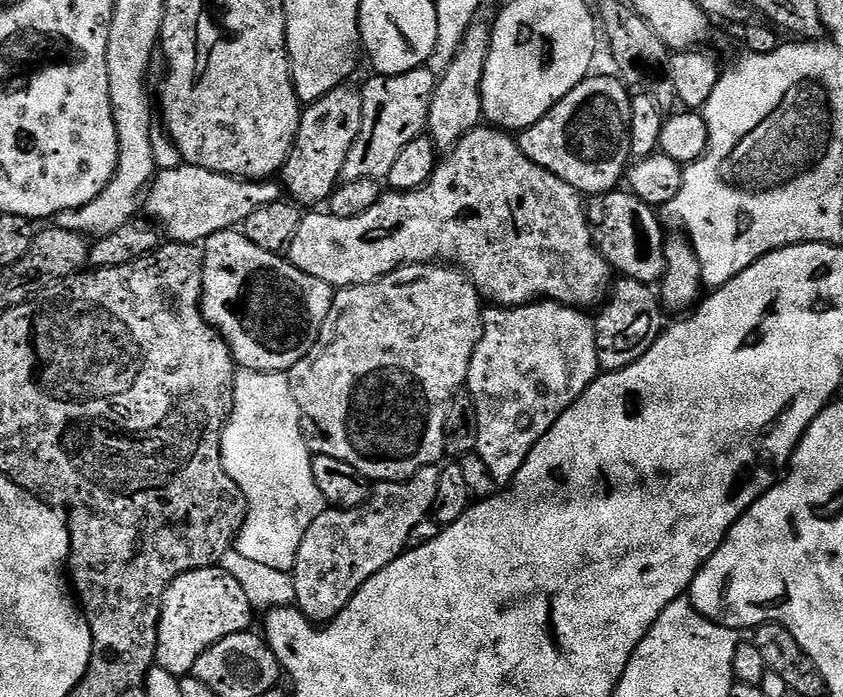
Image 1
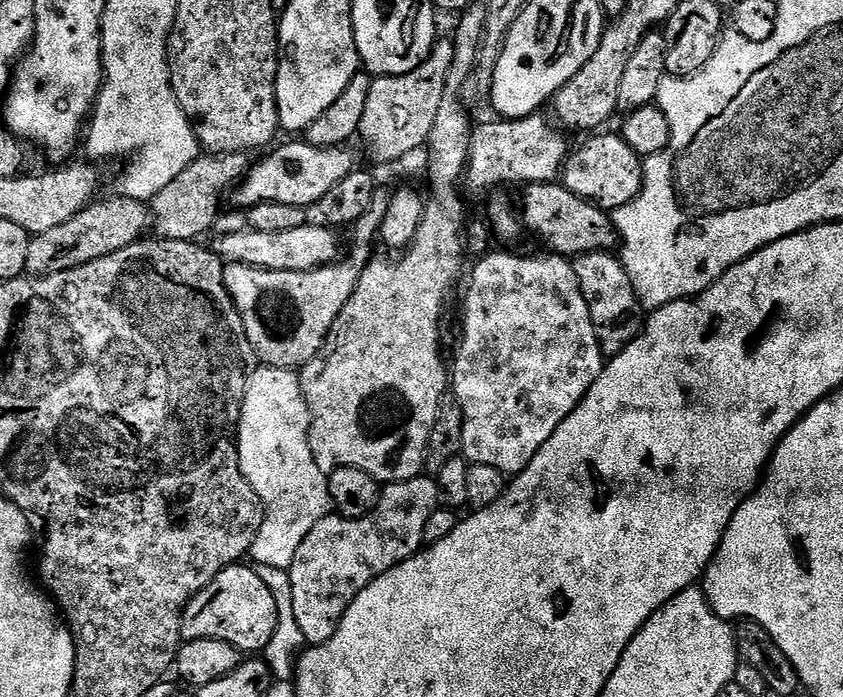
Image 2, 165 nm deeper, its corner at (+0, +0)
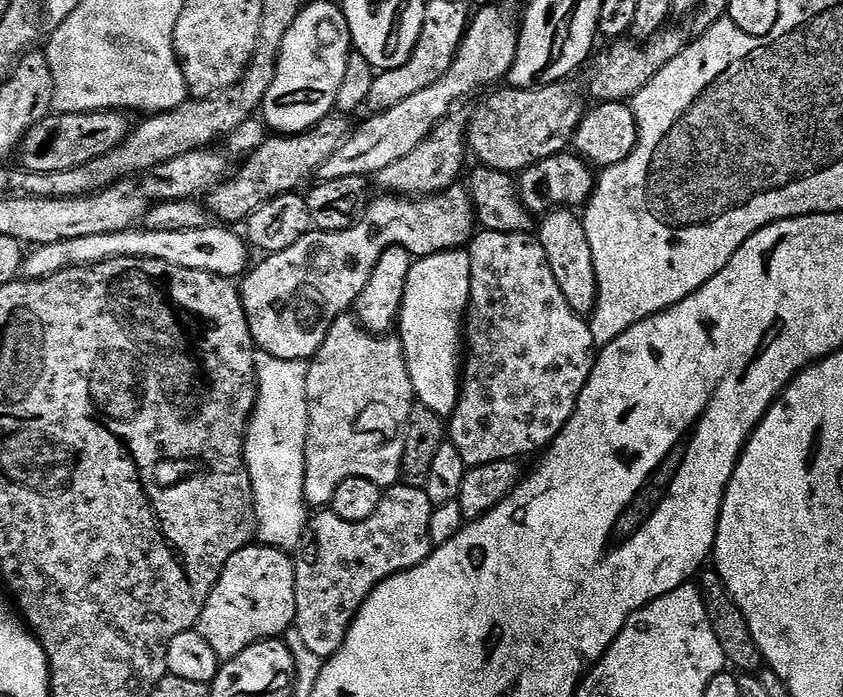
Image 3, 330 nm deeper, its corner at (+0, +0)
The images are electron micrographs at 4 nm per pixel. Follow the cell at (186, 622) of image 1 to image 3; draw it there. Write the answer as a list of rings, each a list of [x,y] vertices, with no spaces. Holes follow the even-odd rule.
[[[253,542],[238,550],[206,598],[198,630],[221,661],[232,660],[259,640],[275,640],[296,622],[296,561],[283,548]]]

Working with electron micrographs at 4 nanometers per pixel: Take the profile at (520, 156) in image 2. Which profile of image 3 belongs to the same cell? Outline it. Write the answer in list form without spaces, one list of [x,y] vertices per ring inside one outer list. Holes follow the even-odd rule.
[[[454,183],[445,192],[423,198],[401,198],[395,194],[384,194],[381,197],[381,200],[373,199],[369,203],[364,217],[354,226],[337,232],[308,232],[298,238],[294,246],[265,255],[264,261],[243,277],[239,285],[240,298],[248,315],[252,340],[260,352],[283,360],[311,361],[322,342],[326,342],[330,326],[334,326],[336,319],[345,315],[355,305],[362,290],[366,290],[366,282],[370,282],[374,266],[378,266],[382,254],[386,254],[388,248],[404,248],[413,258],[419,258],[464,248],[477,231],[476,211],[463,183]]]

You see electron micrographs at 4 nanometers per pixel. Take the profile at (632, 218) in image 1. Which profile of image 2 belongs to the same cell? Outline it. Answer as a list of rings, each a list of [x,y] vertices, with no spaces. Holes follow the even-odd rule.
[[[549,182],[546,184],[525,184],[518,200],[518,215],[523,227],[528,228],[544,244],[549,244],[551,251],[558,256],[575,258],[584,252],[606,252],[615,249],[618,244],[616,227],[612,224],[612,217],[599,205],[588,200],[583,200],[578,194],[574,194],[560,182]]]

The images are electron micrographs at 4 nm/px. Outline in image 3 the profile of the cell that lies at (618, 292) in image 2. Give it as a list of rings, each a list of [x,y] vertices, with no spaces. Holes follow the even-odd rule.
[[[552,210],[544,217],[545,220],[538,224],[538,239],[542,250],[546,250],[554,278],[558,278],[558,286],[562,294],[566,294],[566,302],[570,302],[572,309],[579,316],[591,317],[596,311],[598,282],[594,270],[594,254],[590,254],[590,238],[586,238],[584,221],[572,210]]]

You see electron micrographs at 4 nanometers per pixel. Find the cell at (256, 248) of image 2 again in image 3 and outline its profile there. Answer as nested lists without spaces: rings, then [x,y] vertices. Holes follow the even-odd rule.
[[[143,226],[127,228],[118,234],[93,234],[90,238],[70,238],[70,242],[54,242],[33,247],[25,255],[23,275],[41,280],[67,268],[106,262],[114,258],[154,258],[182,266],[186,270],[202,270],[215,276],[240,278],[249,271],[249,245],[239,231],[228,226],[209,226],[202,230],[150,230]]]

